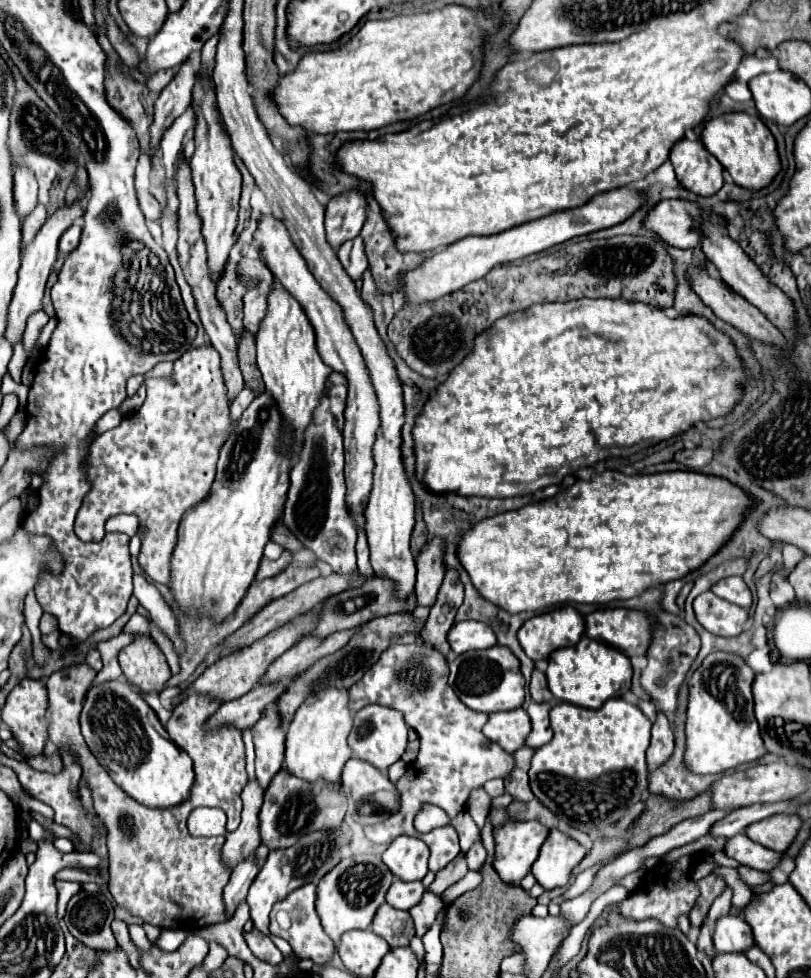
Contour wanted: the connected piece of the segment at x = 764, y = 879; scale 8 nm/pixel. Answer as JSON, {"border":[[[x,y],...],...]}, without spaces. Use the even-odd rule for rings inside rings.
{"border":[[[740,865],[740,867],[738,867],[738,873],[740,873],[740,877],[742,877],[750,887],[756,887],[756,885],[762,885],[762,883],[768,883],[768,881],[770,881],[770,873],[756,871],[756,869],[746,867],[746,865]]]}

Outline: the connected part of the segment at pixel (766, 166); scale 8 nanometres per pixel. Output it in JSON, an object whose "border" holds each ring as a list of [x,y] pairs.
{"border":[[[726,113],[722,117],[716,117],[706,123],[702,131],[702,143],[730,173],[734,183],[748,191],[760,191],[768,187],[780,171],[776,139],[760,117],[752,117],[748,113]]]}

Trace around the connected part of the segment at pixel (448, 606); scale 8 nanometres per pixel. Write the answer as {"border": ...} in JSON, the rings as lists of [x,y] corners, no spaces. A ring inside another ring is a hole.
{"border":[[[446,569],[446,577],[438,591],[438,599],[430,609],[430,617],[422,631],[424,643],[438,647],[444,655],[450,653],[448,631],[454,625],[454,617],[464,599],[464,585],[456,569]]]}

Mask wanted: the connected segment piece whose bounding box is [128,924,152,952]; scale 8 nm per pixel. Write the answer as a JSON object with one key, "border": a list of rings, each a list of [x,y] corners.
{"border":[[[130,925],[128,930],[132,941],[141,951],[148,952],[151,949],[152,944],[141,925]]]}

